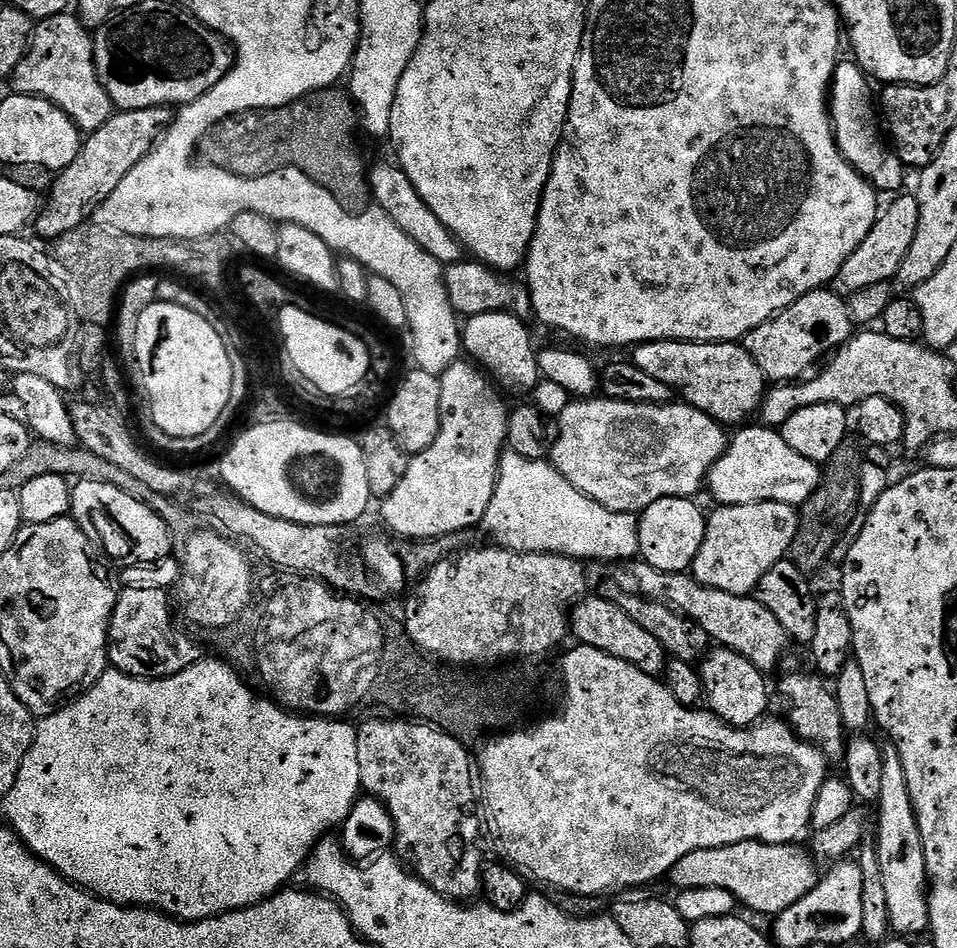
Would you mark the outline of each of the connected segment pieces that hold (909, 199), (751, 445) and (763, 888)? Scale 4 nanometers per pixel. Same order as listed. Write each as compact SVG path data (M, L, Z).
M900 194L888 209L877 215L871 234L864 239L862 246L842 262L842 270L838 270L836 277L832 279L831 291L842 297L850 297L858 294L858 290L866 290L866 286L878 286L895 281L898 274L898 266L902 266L906 253L914 243L914 234L918 234L918 214L920 204L915 195Z
M744 426L739 429L740 432L735 437L731 437L728 449L722 454L722 458L718 458L718 462L708 471L708 478L706 481L707 491L712 491L712 496L716 499L717 505L721 504L753 504L754 502L782 502L783 504L791 504L793 506L799 506L805 504L810 498L810 494L814 494L814 490L820 485L820 477L822 475L821 465L810 462L810 458L802 458L802 454L798 454L797 451L793 450L787 442L786 438L780 436L779 431L772 426L759 426L760 428L748 428L752 426Z
M751 840L710 850L694 850L694 854L686 854L686 858L672 867L670 881L676 890L707 890L709 886L730 890L743 907L745 904L752 912L775 918L779 912L810 894L818 883L817 861L807 847L800 847L799 843L767 844Z

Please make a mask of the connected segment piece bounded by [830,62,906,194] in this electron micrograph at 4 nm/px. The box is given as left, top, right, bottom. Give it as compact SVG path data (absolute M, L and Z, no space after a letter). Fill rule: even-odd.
M837 63L830 89L832 132L836 135L838 150L844 155L846 162L850 162L854 170L858 170L860 176L867 178L868 183L875 187L877 193L899 193L903 189L900 187L904 184L906 165L900 161L898 154L882 135L882 128L878 123L878 112L874 107L874 92L872 96L872 88L868 85L869 77L859 64L844 63ZM880 132L882 137L880 137Z

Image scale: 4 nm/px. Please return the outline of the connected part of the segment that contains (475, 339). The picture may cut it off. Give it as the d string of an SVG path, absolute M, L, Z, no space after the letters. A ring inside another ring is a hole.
M491 312L490 314L482 314L481 316L469 316L462 328L463 351L467 353L501 389L507 390L507 388L509 388L512 392L531 393L532 389L540 383L542 377L540 367L536 361L537 349L535 347L532 348L532 336L528 333L528 326L525 321L520 320L517 316L511 316L509 312Z

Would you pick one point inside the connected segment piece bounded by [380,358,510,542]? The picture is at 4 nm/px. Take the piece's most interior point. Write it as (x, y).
(448, 486)

